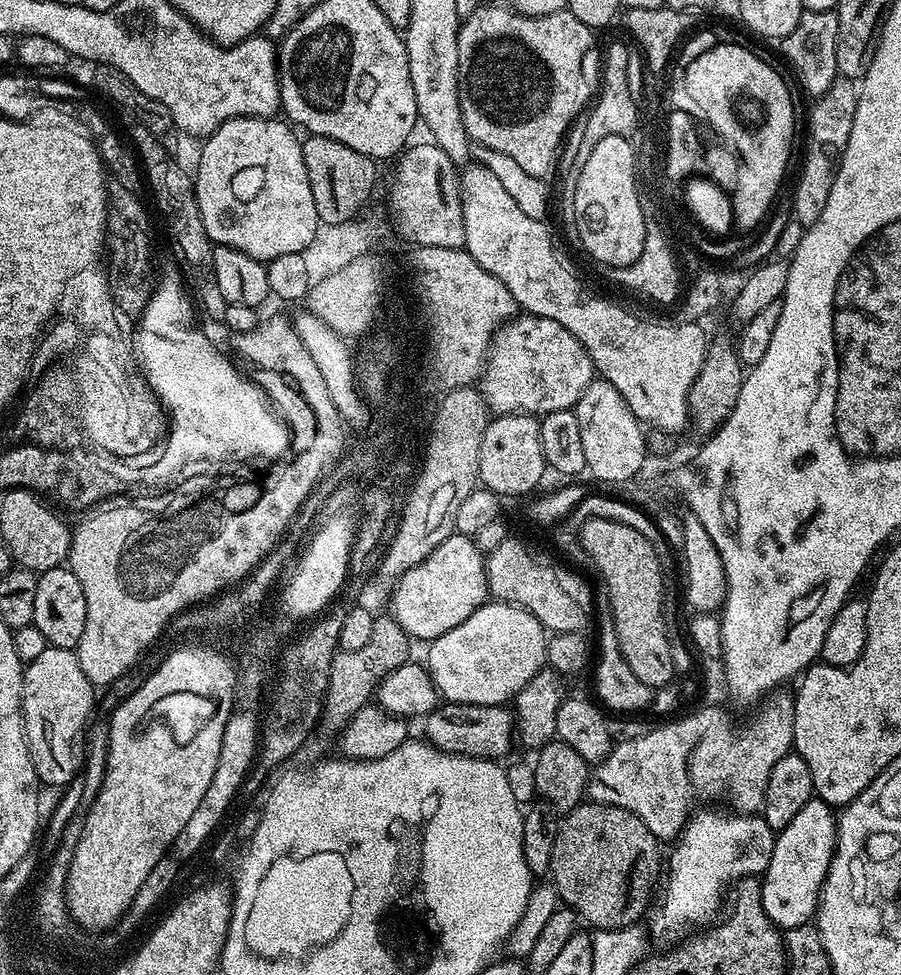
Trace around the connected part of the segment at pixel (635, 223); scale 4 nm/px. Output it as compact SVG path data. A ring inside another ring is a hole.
M603 136L598 146L590 150L590 158L586 158L586 162L578 168L580 173L576 176L576 189L572 192L572 220L576 223L576 236L581 246L593 256L596 264L616 268L630 266L642 254L642 246L646 242L646 222L638 200L637 164L632 161L633 152L635 149L630 140L622 136Z

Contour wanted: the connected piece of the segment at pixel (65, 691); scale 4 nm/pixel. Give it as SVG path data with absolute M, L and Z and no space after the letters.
M49 646L38 654L38 658L27 661L24 670L24 697L20 709L24 712L24 737L28 739L28 750L32 754L36 778L41 785L57 790L63 789L78 776L82 768L82 748L76 745L76 739L85 735L89 727L88 715L92 712L92 692L94 686L82 672L75 651L71 648Z

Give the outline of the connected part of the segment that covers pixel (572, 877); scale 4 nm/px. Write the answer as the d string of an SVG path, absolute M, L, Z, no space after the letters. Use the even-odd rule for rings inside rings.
M584 800L577 804L568 813L563 815L556 829L556 838L554 848L551 851L551 862L549 864L549 875L553 887L556 889L557 897L584 921L589 922L589 927L600 931L602 929L610 929L617 931L623 927L629 927L642 912L644 906L642 900L650 890L650 884L658 872L658 866L662 864L662 852L660 856L660 841L650 830L648 826L637 815L632 814L628 810L623 810L622 807L614 806L613 804L602 804L593 800Z

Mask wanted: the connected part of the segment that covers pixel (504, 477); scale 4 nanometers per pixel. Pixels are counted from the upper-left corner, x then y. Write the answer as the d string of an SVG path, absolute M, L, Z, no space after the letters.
M500 414L489 419L478 454L479 483L501 498L524 496L541 487L545 467L540 421L532 414Z

